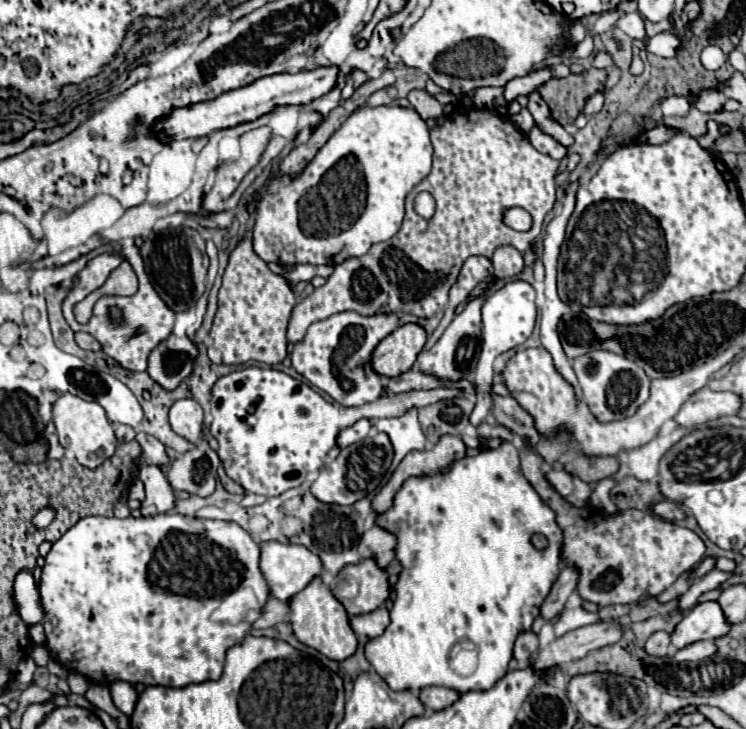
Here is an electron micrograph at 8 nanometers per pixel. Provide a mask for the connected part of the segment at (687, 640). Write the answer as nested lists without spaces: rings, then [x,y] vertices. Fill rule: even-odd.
[[[705,602],[705,604],[697,604],[691,612],[683,616],[675,632],[671,634],[671,642],[677,650],[681,650],[699,640],[715,640],[727,634],[727,630],[729,630],[729,624],[725,622],[723,612],[719,610],[719,604]]]

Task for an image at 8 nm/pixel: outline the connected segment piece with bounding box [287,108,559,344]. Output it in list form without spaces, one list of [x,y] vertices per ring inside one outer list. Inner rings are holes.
[[[471,108],[471,110],[457,112],[453,116],[447,116],[441,122],[441,126],[435,126],[431,130],[431,144],[435,150],[433,170],[407,196],[407,202],[405,202],[407,214],[405,214],[399,234],[395,234],[395,238],[387,242],[379,242],[371,246],[371,250],[363,254],[363,258],[349,258],[347,262],[335,266],[327,282],[321,288],[315,288],[311,296],[307,296],[303,302],[299,302],[293,308],[289,330],[287,330],[287,340],[291,344],[301,342],[311,324],[325,320],[333,314],[347,312],[347,310],[353,310],[361,316],[405,312],[417,318],[431,318],[441,308],[447,306],[449,290],[457,282],[459,272],[467,258],[485,256],[491,260],[493,252],[501,246],[513,246],[521,250],[521,254],[525,254],[529,244],[541,234],[545,226],[545,216],[551,212],[555,204],[555,192],[557,192],[555,174],[557,174],[559,160],[553,160],[547,154],[537,152],[531,146],[531,142],[523,136],[523,132],[513,122],[509,122],[507,116],[501,116],[495,108],[491,110]],[[419,192],[429,192],[437,202],[437,210],[431,220],[423,220],[413,208],[413,200]],[[515,206],[527,210],[533,216],[533,228],[529,232],[517,232],[503,222],[505,210],[515,208]]]

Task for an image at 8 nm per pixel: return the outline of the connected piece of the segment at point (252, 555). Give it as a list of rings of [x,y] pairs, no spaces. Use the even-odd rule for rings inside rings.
[[[157,514],[157,516],[127,516],[127,518],[105,518],[105,516],[87,516],[81,518],[73,528],[69,528],[57,542],[53,542],[51,552],[45,558],[41,582],[39,582],[39,594],[41,594],[41,604],[43,604],[43,626],[45,626],[45,636],[47,636],[47,648],[51,656],[65,666],[69,672],[79,672],[87,676],[93,682],[99,684],[109,684],[115,680],[125,680],[131,684],[145,684],[145,686],[173,686],[173,688],[183,688],[187,684],[197,684],[197,682],[207,682],[207,680],[219,680],[223,674],[223,664],[225,664],[225,654],[231,646],[239,644],[247,632],[251,630],[253,622],[261,616],[263,608],[251,608],[245,614],[245,620],[239,624],[227,624],[227,622],[213,622],[211,614],[213,610],[219,608],[221,600],[235,592],[243,582],[247,588],[253,588],[253,594],[257,598],[257,606],[265,606],[269,600],[269,584],[259,568],[259,556],[261,548],[259,544],[251,538],[247,530],[243,530],[235,522],[223,522],[223,520],[203,520],[203,518],[193,518],[193,516],[183,516],[183,514]]]

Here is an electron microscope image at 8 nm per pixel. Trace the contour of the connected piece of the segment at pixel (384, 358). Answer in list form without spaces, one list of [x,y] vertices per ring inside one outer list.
[[[405,324],[383,338],[371,356],[371,368],[375,374],[385,378],[401,376],[411,370],[417,354],[427,342],[425,330],[417,324]]]

